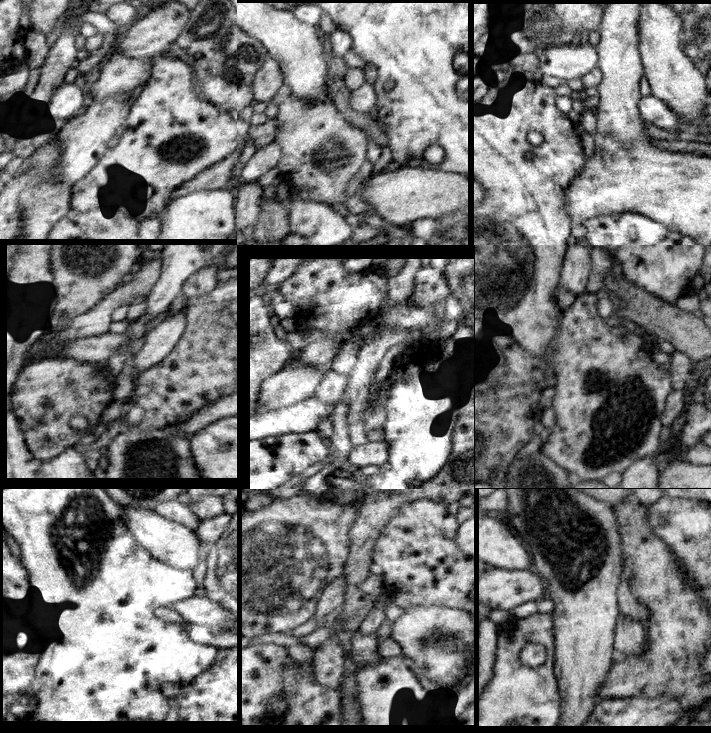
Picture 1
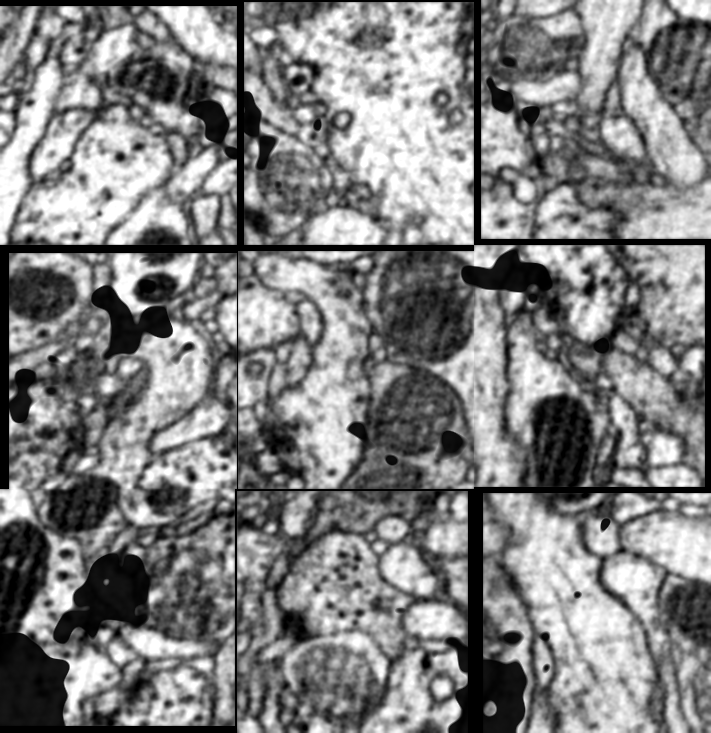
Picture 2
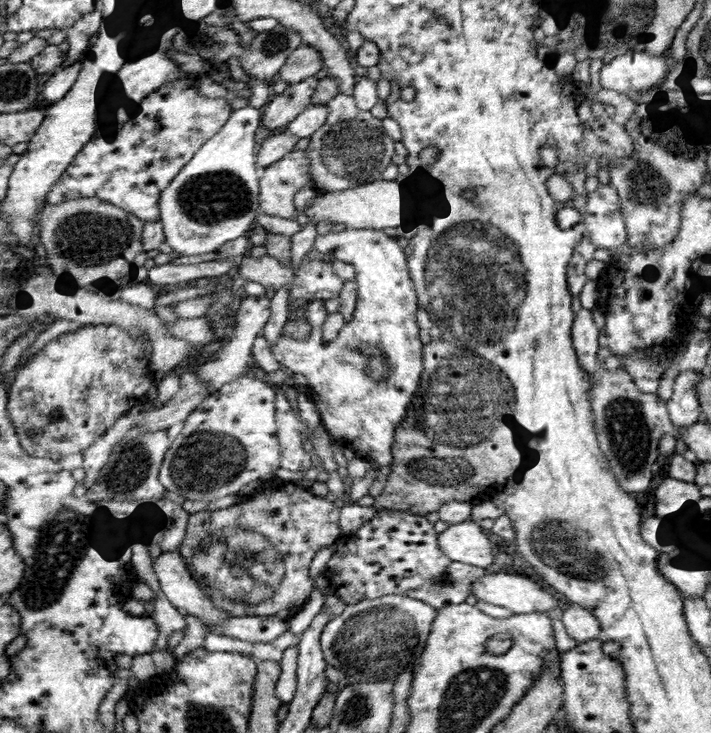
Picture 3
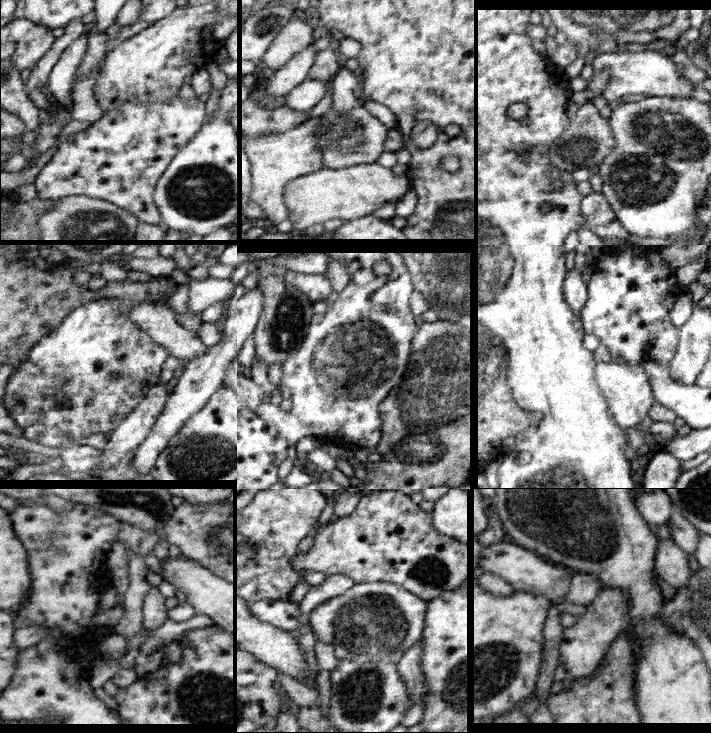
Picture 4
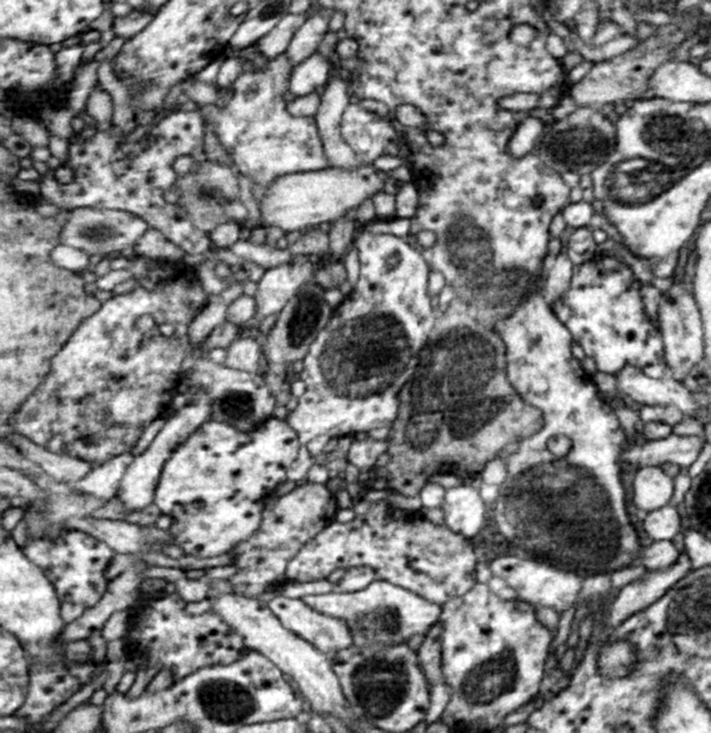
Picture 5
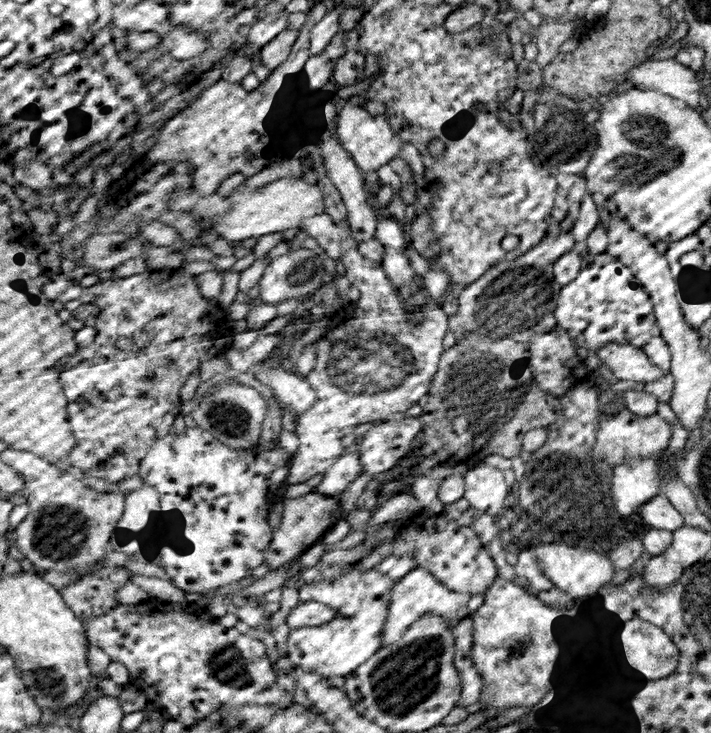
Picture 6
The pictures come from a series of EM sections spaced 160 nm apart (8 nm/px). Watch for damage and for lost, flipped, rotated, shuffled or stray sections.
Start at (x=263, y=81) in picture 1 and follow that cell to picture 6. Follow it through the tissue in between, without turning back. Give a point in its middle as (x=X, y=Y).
(x=273, y=55)

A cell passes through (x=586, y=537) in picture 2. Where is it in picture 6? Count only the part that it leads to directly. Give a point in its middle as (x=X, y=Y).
(x=659, y=512)

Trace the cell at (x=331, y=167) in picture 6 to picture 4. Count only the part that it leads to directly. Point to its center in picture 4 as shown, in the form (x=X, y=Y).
(x=344, y=86)

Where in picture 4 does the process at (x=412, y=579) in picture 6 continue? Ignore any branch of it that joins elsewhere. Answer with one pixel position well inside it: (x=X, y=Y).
(x=377, y=619)

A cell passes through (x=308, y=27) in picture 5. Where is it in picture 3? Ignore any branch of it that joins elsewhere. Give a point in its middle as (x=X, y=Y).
(x=278, y=115)

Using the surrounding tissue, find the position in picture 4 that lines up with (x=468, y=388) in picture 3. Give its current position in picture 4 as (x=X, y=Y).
(x=454, y=366)

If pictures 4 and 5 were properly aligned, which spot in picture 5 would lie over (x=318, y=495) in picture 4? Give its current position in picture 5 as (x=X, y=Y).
(x=328, y=499)

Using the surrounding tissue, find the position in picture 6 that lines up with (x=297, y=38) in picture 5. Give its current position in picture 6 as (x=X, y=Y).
(x=292, y=56)

